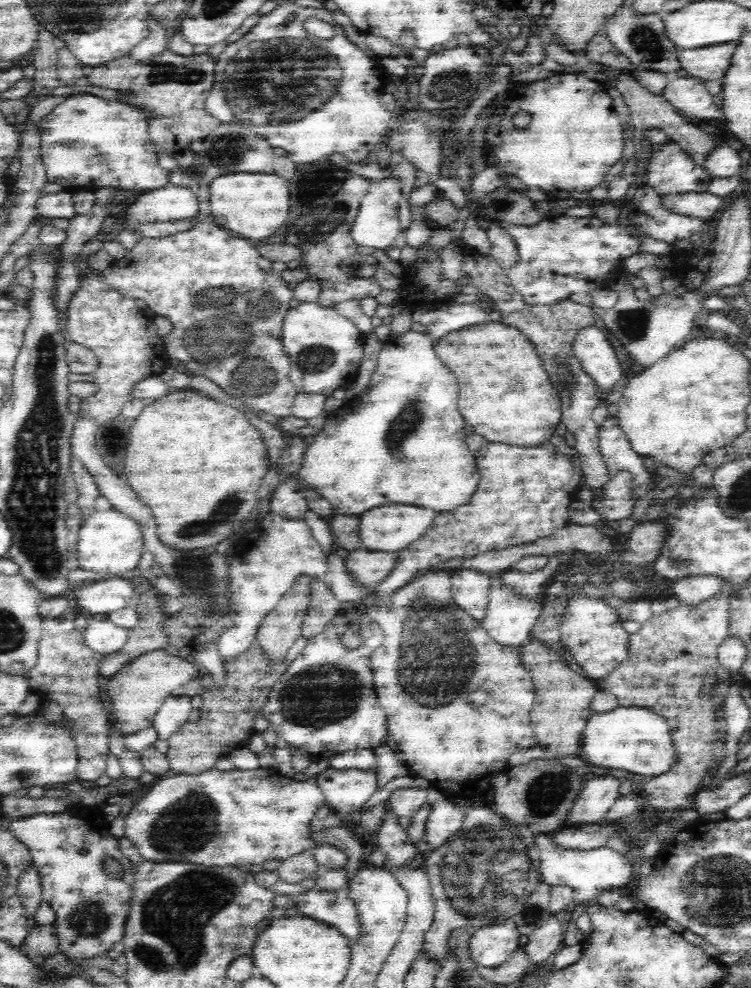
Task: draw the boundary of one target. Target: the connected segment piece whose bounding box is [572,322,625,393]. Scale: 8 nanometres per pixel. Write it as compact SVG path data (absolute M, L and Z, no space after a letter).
M599 322L584 327L575 336L572 351L596 388L610 393L620 388L625 379L620 362L606 335L607 332Z

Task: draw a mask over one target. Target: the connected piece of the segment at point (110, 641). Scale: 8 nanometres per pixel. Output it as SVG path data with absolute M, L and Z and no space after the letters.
M94 617L89 619L83 639L92 652L107 655L119 651L125 645L128 634L129 631L116 626L110 620L98 620Z

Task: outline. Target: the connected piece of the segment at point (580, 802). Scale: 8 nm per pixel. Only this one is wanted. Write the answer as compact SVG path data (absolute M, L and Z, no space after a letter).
M614 774L593 776L569 809L566 825L571 826L573 822L598 823L621 795L620 786L621 781Z

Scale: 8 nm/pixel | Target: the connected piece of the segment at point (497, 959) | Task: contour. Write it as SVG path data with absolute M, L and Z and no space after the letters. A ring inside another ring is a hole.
M511 918L476 928L468 944L470 958L480 966L496 968L514 954L519 947L520 935L517 924Z

